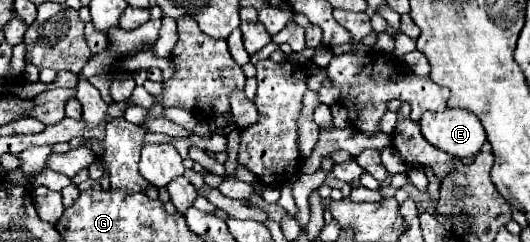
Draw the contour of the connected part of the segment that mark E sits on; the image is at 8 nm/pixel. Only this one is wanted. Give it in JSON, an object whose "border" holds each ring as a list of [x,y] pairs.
{"border":[[[446,108],[438,114],[424,114],[420,120],[422,136],[436,148],[454,158],[470,158],[480,152],[486,132],[480,120],[466,110]]]}

